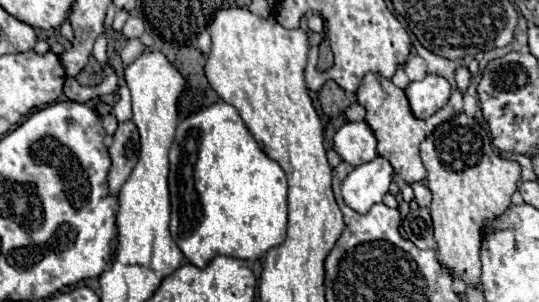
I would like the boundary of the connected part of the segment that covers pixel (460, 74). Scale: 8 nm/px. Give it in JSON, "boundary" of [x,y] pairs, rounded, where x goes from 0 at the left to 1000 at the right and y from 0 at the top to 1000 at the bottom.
{"boundary":[[[865,222],[852,225],[844,242],[844,265],[848,278],[848,291],[863,308],[872,272],[874,272],[874,245]]]}

